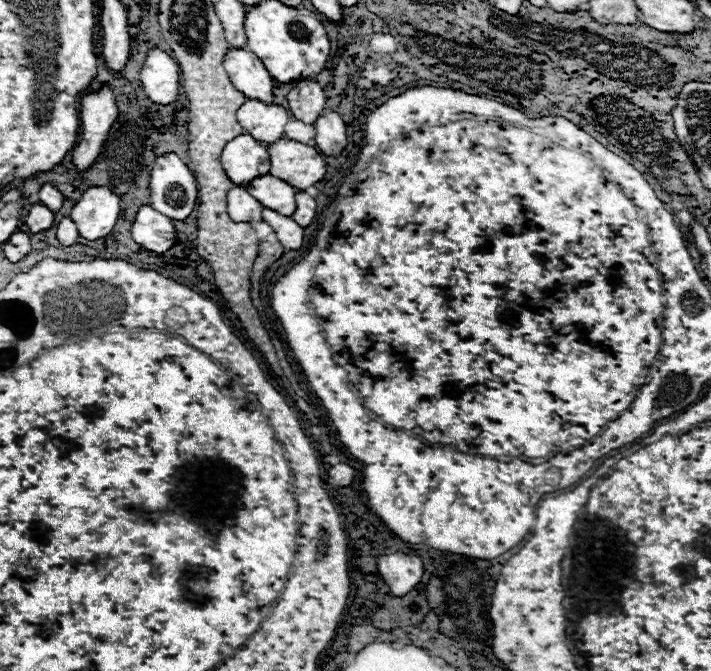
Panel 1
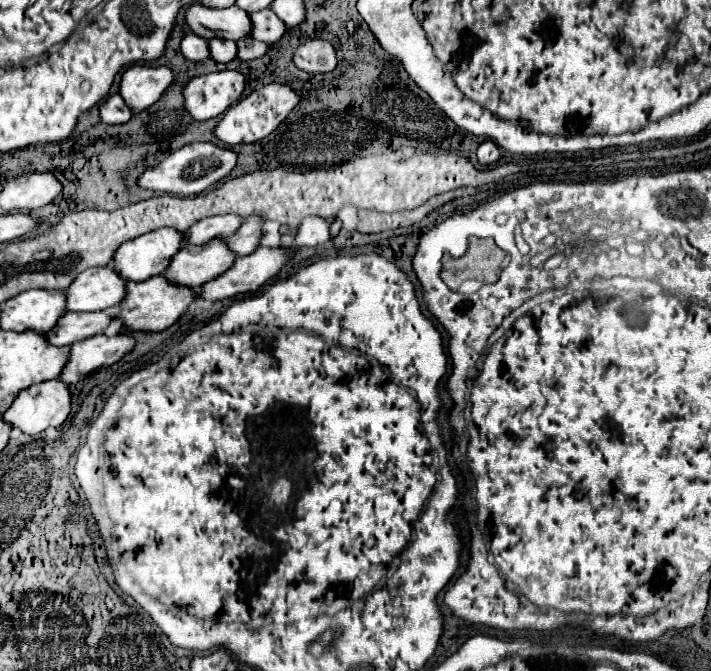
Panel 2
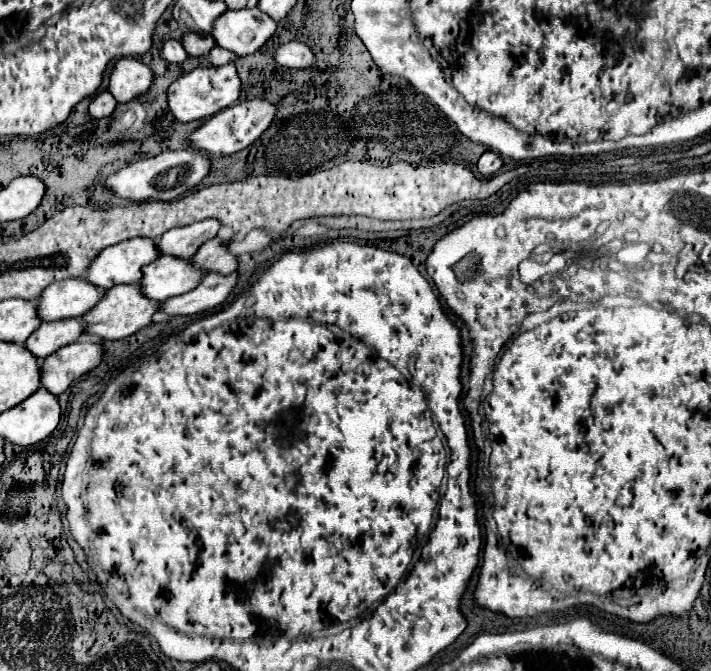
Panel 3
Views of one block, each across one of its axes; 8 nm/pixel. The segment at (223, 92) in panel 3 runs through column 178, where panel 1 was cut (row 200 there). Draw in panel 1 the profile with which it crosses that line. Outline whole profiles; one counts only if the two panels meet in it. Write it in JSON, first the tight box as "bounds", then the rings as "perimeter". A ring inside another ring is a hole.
{"bounds":[70,186,122,240],"perimeter":[[[90,186],[70,210],[78,234],[86,240],[108,236],[120,216],[120,202],[122,198],[108,186]]]}

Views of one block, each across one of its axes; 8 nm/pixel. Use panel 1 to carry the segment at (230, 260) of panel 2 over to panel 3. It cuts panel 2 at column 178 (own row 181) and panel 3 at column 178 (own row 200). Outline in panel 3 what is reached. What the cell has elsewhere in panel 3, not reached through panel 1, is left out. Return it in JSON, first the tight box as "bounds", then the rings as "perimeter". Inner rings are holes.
{"bounds":[140,256,206,302],"perimeter":[[[160,256],[152,264],[142,268],[140,292],[148,300],[164,302],[172,296],[180,296],[206,276],[198,268],[192,268],[190,260],[176,260],[172,256]]]}

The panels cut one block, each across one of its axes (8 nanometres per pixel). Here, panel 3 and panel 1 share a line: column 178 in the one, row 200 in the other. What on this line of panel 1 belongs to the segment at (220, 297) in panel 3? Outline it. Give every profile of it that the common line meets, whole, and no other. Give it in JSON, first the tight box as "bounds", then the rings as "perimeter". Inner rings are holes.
{"bounds":[292,190,316,226],"perimeter":[[[296,190],[296,212],[292,214],[292,220],[298,222],[300,226],[308,226],[314,216],[316,216],[316,200],[306,192]]]}

